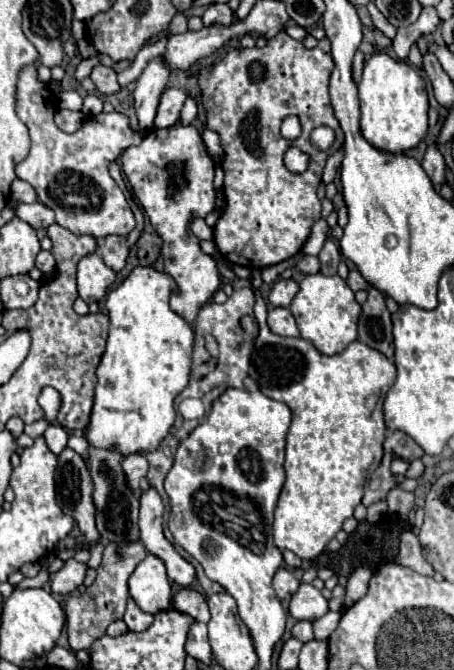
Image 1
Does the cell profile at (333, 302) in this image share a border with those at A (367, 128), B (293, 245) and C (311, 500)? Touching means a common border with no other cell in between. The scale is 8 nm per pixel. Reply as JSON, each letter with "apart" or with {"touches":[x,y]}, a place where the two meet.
{"A":"apart","B":"apart","C":{"touches":[321,352]}}

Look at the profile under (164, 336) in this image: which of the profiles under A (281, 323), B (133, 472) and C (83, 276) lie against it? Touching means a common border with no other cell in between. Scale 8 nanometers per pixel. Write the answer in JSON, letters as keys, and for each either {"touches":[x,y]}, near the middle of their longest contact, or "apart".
{"A":"apart","B":{"touches":[134,452]},"C":{"touches":[111,288]}}

